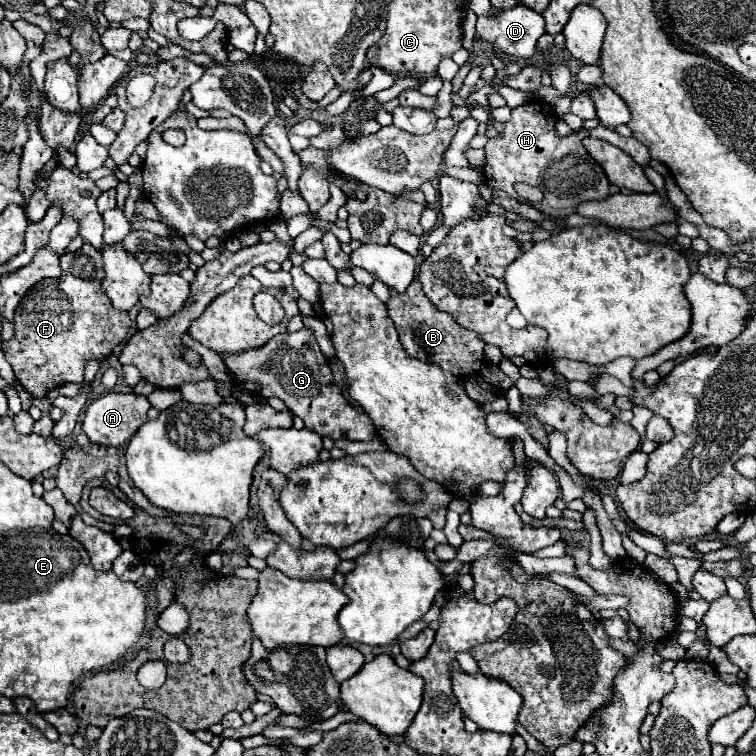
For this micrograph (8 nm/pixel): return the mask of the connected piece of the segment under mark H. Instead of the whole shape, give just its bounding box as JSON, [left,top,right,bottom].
[485,99,611,217]

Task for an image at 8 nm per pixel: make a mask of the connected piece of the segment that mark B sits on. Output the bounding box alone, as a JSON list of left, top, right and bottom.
[387,279,485,377]

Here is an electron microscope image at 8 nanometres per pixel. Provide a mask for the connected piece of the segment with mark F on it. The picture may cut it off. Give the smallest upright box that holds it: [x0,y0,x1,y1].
[3,243,131,399]

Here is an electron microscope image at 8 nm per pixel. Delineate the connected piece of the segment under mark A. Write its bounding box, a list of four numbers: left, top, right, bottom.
[83,393,149,447]

